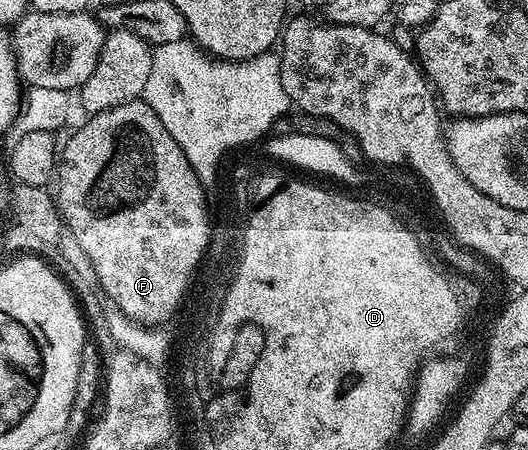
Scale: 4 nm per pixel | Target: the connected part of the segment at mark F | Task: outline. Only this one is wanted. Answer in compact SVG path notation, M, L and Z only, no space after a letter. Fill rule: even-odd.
M136 100L117 104L116 107L111 107L107 111L90 115L87 120L88 122L64 146L62 143L61 157L57 162L57 182L59 178L57 205L64 227L69 231L70 237L75 238L77 244L81 244L81 252L85 252L85 256L89 258L98 278L98 289L107 293L106 301L119 310L127 310L128 314L133 314L144 321L158 321L171 313L172 306L178 302L184 282L187 281L187 276L191 273L191 267L195 264L195 260L200 258L199 250L207 253L207 246L211 240L213 218L210 213L207 215L207 198L203 195L204 183L200 182L195 175L189 160L185 160L185 152L181 152L177 140L173 140L173 136L169 136L169 132L165 132L165 124L161 124L161 120L157 120L157 112L153 112L153 108L149 108L147 102Z

